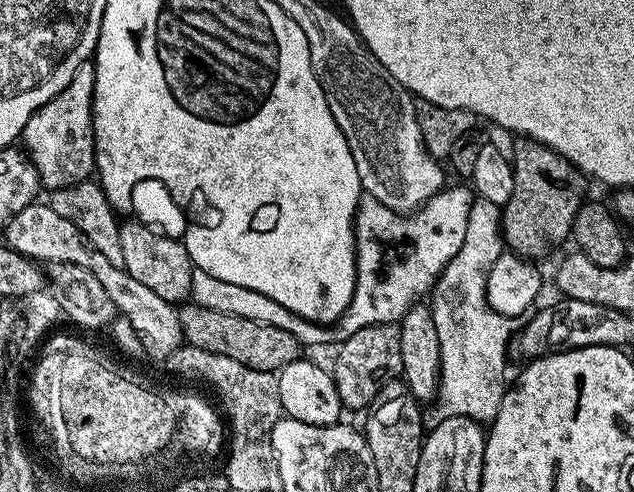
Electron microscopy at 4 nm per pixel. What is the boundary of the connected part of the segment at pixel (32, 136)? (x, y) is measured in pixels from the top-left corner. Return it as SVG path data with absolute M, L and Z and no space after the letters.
M92 61L81 62L63 88L47 104L43 104L27 120L20 141L23 149L35 164L39 180L46 191L52 192L76 182L90 181L97 161L93 143L93 93L95 68Z

